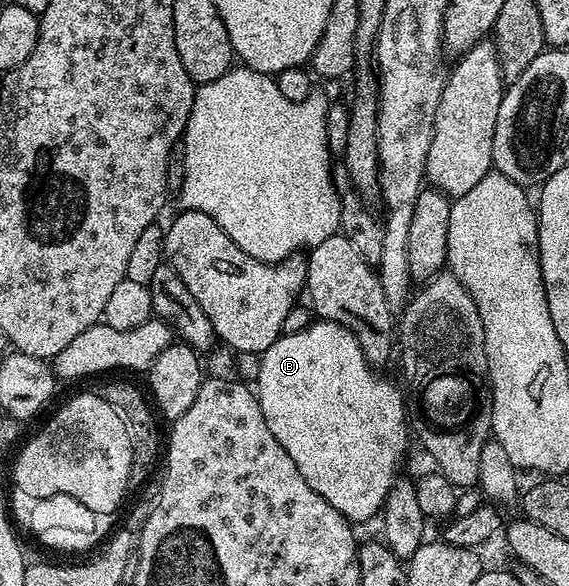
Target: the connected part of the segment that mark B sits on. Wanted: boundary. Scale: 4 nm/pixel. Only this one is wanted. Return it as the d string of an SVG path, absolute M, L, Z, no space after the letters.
M313 321L309 327L302 329L302 333L281 334L280 338L274 341L274 345L270 345L270 349L266 349L259 359L260 372L256 375L254 390L256 400L259 401L262 409L262 417L266 417L266 425L270 425L270 433L274 433L278 445L282 445L282 449L286 449L286 453L290 453L290 461L294 461L294 465L298 465L298 473L302 473L302 477L306 477L306 485L310 485L310 489L314 489L314 493L318 493L318 497L330 501L330 505L334 505L334 509L338 509L338 513L342 513L353 524L364 523L367 519L374 518L375 515L377 518L391 491L392 482L398 476L396 466L399 465L400 458L408 451L410 416L406 406L405 392L399 391L388 379L376 379L375 373L372 372L375 371L373 364L369 363L368 358L362 353L360 342L354 337L354 333L350 333L350 329L337 323Z

